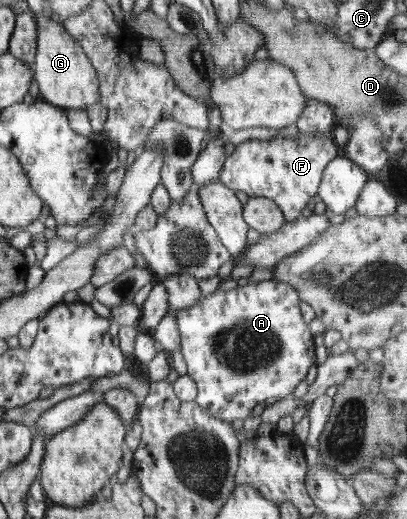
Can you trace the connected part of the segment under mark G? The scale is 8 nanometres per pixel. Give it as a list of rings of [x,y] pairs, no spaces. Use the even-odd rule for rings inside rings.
[[[37,16],[38,34],[33,75],[39,85],[39,100],[65,109],[85,109],[87,105],[99,103],[97,70],[85,56],[76,39],[67,34],[61,23],[47,17]]]

